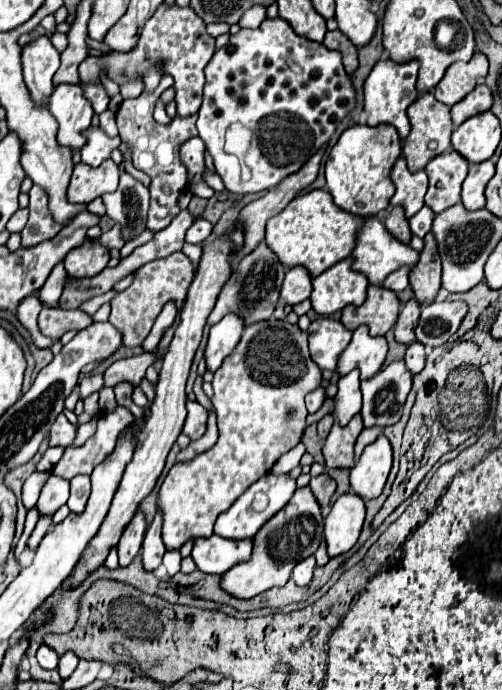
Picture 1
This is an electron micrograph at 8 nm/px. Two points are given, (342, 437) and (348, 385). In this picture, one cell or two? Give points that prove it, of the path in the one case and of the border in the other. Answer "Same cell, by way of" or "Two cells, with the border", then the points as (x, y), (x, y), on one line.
Two cells, with the border (336, 423), (339, 426), (345, 427), (356, 415), (360, 415)

